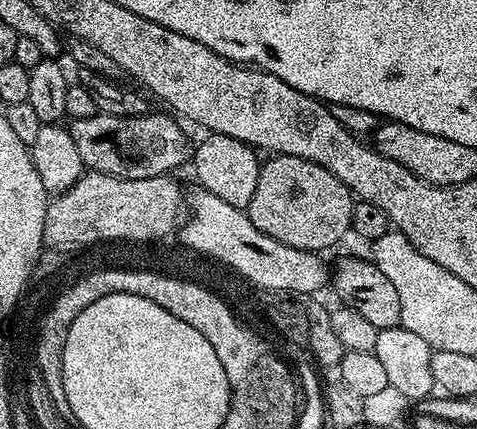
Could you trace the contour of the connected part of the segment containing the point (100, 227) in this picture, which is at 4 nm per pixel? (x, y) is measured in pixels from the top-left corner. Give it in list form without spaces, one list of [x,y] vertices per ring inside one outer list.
[[[90,170],[84,171],[75,189],[67,196],[57,198],[58,204],[51,208],[47,215],[47,238],[56,243],[72,243],[72,241],[96,240],[96,237],[131,236],[145,237],[159,235],[171,228],[179,209],[179,198],[184,189],[170,175],[154,176],[144,180],[122,180],[109,174],[101,174]]]

